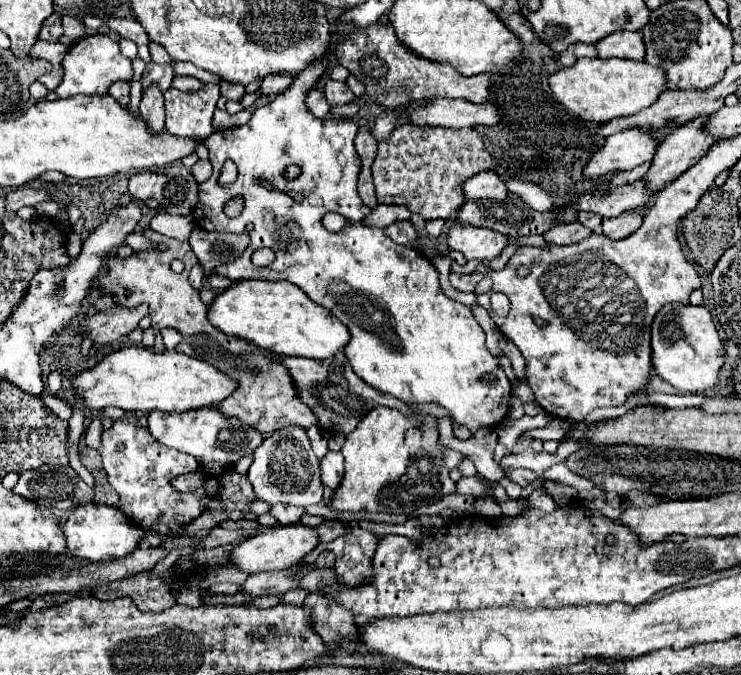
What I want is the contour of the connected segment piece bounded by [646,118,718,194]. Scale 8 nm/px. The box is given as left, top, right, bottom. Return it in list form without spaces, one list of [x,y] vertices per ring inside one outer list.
[[[706,118],[686,122],[684,126],[674,130],[664,142],[660,142],[652,160],[652,168],[646,174],[646,188],[652,194],[662,192],[684,170],[694,166],[712,144],[716,144],[716,136],[700,132],[702,122],[706,122]]]

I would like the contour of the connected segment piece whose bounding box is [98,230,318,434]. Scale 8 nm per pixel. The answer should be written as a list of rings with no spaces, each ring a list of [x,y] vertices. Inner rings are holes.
[[[154,230],[144,232],[146,238],[152,242],[166,244],[166,250],[146,250],[146,252],[134,252],[124,262],[118,260],[114,254],[108,256],[108,272],[98,278],[98,286],[102,292],[110,292],[116,296],[116,304],[136,308],[146,302],[150,306],[150,318],[152,328],[156,332],[154,352],[164,352],[164,342],[160,336],[162,328],[176,326],[184,340],[176,346],[176,352],[184,352],[188,356],[200,358],[204,362],[214,364],[218,370],[222,370],[226,376],[230,376],[234,382],[238,382],[238,390],[230,394],[230,398],[218,402],[214,406],[216,410],[222,410],[226,416],[236,416],[238,420],[254,426],[262,434],[270,434],[282,426],[316,426],[318,418],[314,418],[314,412],[298,402],[298,394],[294,394],[294,382],[290,382],[290,374],[286,374],[286,366],[280,366],[278,356],[266,354],[266,350],[258,350],[258,346],[250,346],[248,342],[242,342],[242,338],[230,338],[228,334],[222,334],[222,330],[210,326],[210,320],[206,318],[208,306],[200,300],[198,290],[194,290],[188,282],[190,268],[194,266],[194,252],[190,250],[188,242],[180,242],[168,236],[162,236]],[[180,258],[184,262],[184,272],[174,274],[170,270],[170,260]]]

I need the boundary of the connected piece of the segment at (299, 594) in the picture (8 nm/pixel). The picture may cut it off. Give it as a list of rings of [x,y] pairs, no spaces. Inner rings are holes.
[[[298,587],[285,593],[282,598],[282,603],[295,604],[300,606],[304,603],[304,600],[309,596],[310,593],[310,590]]]

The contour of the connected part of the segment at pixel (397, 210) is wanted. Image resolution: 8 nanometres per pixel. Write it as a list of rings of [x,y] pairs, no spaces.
[[[378,204],[366,218],[364,224],[366,226],[374,226],[374,228],[386,228],[392,222],[398,220],[408,220],[410,212],[404,206],[386,206],[386,204]]]

